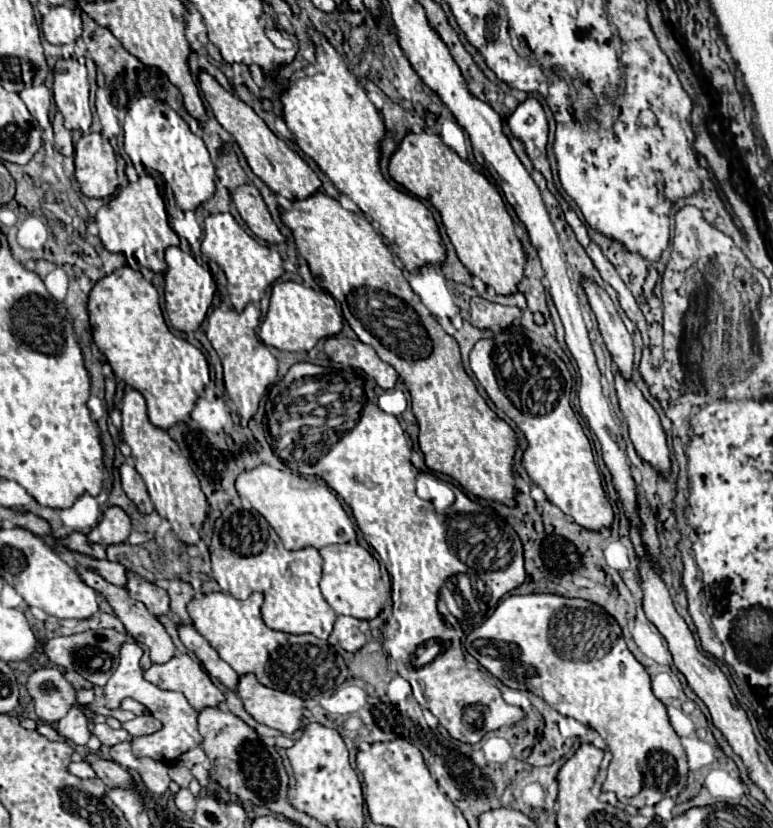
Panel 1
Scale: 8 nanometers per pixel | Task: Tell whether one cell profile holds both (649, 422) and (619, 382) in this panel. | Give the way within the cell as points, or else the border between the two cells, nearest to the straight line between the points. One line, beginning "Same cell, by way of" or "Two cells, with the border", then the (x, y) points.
Same cell, by way of (630, 399)

